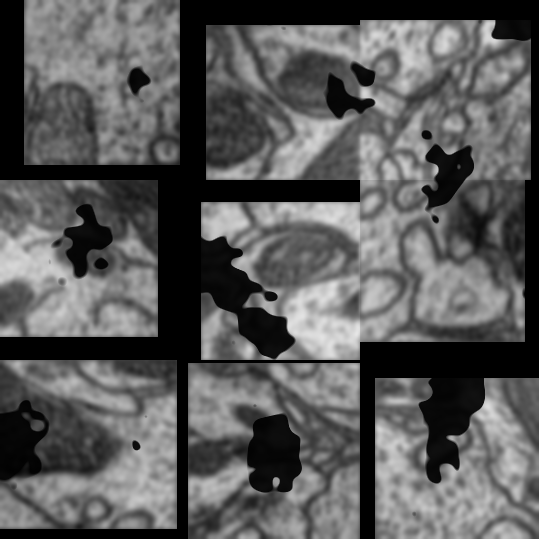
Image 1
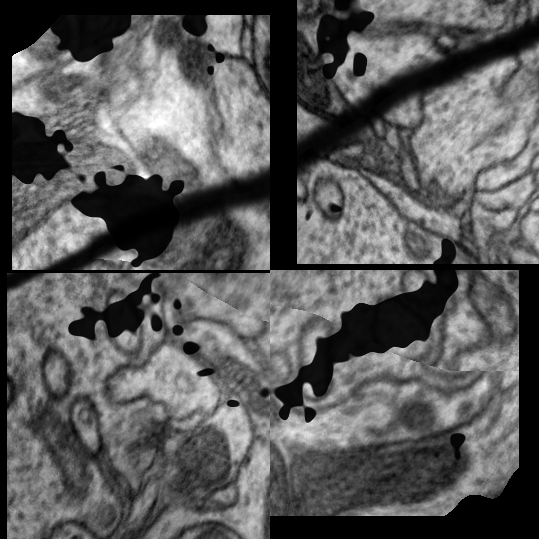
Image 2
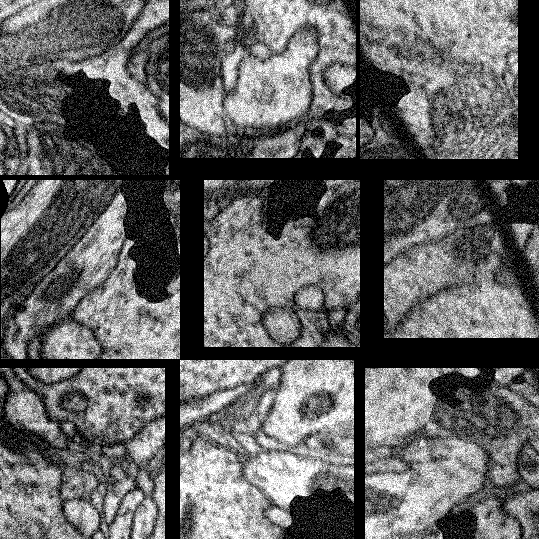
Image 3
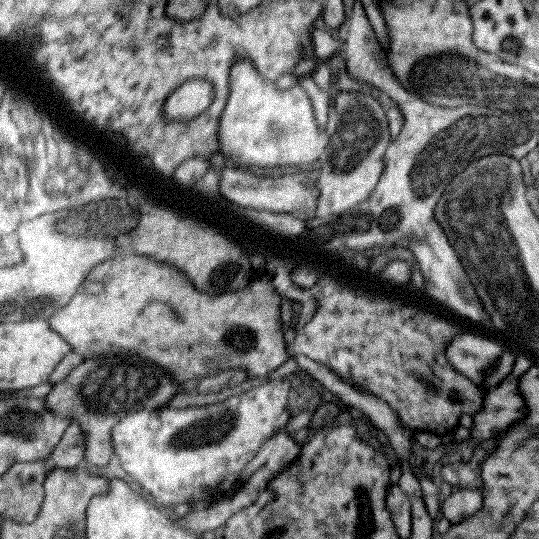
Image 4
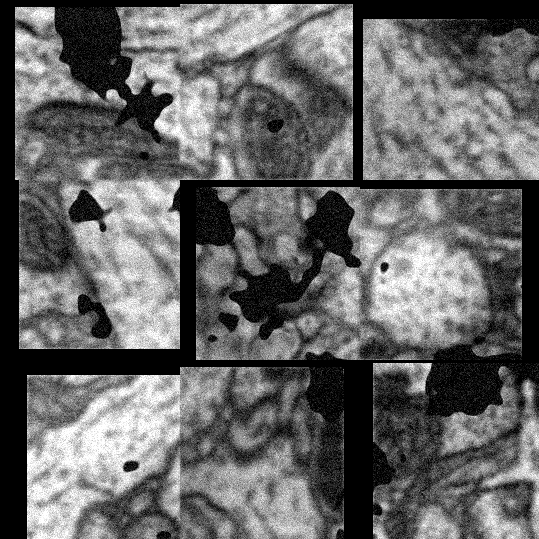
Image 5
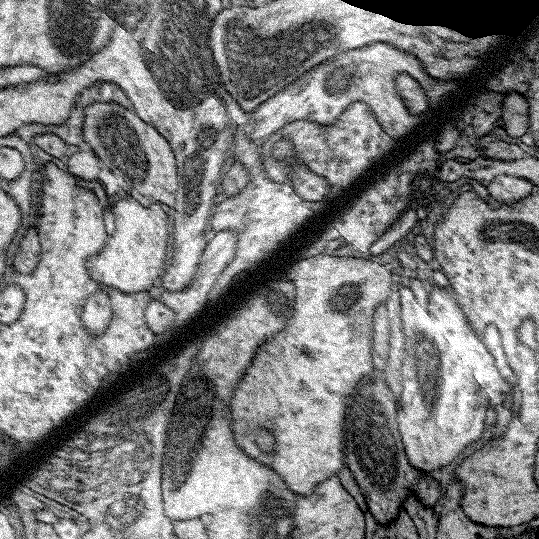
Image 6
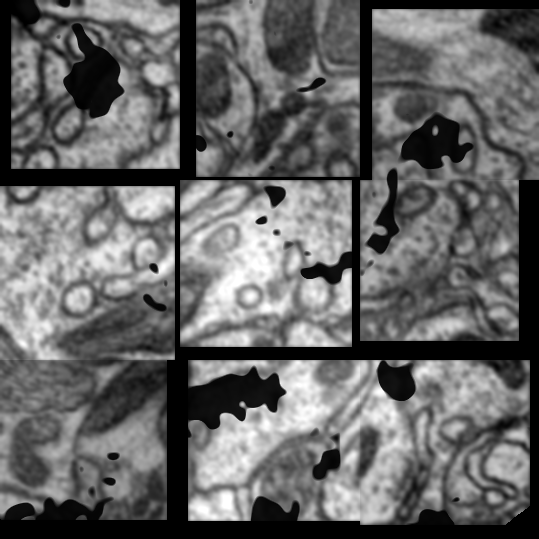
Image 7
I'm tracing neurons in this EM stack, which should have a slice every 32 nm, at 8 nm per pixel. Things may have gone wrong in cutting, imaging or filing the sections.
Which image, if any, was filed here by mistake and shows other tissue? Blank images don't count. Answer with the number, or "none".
5

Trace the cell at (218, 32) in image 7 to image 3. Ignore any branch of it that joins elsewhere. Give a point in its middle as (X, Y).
(137, 66)

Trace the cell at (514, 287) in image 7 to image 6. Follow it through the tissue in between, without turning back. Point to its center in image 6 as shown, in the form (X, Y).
(498, 150)

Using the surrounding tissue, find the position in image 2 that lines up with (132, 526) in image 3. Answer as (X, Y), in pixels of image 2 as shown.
(506, 182)

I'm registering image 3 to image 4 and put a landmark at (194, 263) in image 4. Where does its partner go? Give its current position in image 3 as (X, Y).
(400, 302)

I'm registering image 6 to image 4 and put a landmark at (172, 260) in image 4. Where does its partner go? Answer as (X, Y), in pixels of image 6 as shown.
(252, 346)

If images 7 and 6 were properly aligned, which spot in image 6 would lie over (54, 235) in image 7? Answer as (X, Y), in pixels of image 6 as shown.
(55, 341)

